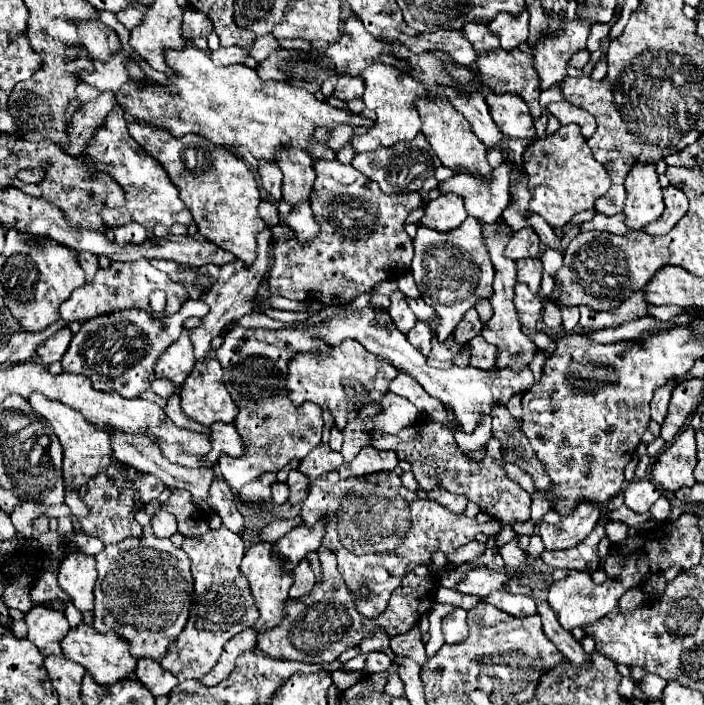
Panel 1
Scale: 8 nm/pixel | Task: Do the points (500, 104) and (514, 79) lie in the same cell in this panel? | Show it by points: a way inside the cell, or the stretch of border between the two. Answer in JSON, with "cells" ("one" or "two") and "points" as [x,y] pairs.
{"cells":"two","points":[[488,91],[495,94],[511,93],[519,95],[523,102],[526,102],[535,120]]}

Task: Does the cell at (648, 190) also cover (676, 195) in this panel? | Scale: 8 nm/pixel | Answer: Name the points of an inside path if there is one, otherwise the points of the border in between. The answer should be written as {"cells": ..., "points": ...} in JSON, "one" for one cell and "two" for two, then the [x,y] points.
{"cells":"two","points":[[644,230],[650,223],[659,219],[659,216],[662,216],[665,209],[663,189]]}

